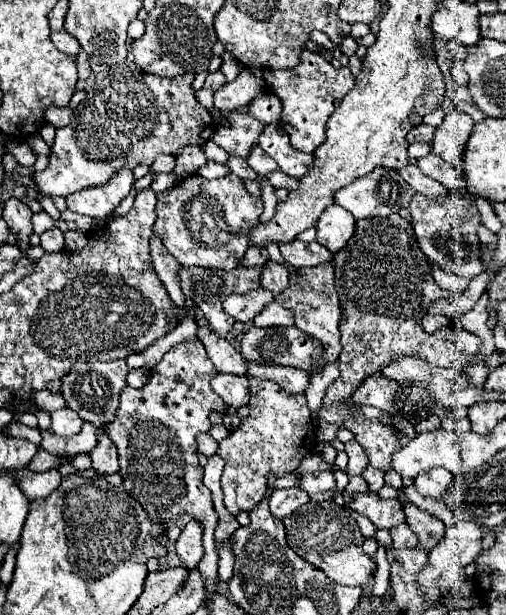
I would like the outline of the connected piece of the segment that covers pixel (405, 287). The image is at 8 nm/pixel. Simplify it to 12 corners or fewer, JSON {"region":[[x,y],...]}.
{"region":[[365,218],[335,254],[341,376],[323,406],[415,354],[446,408],[468,407],[461,326],[425,334],[443,298],[411,222]]}

